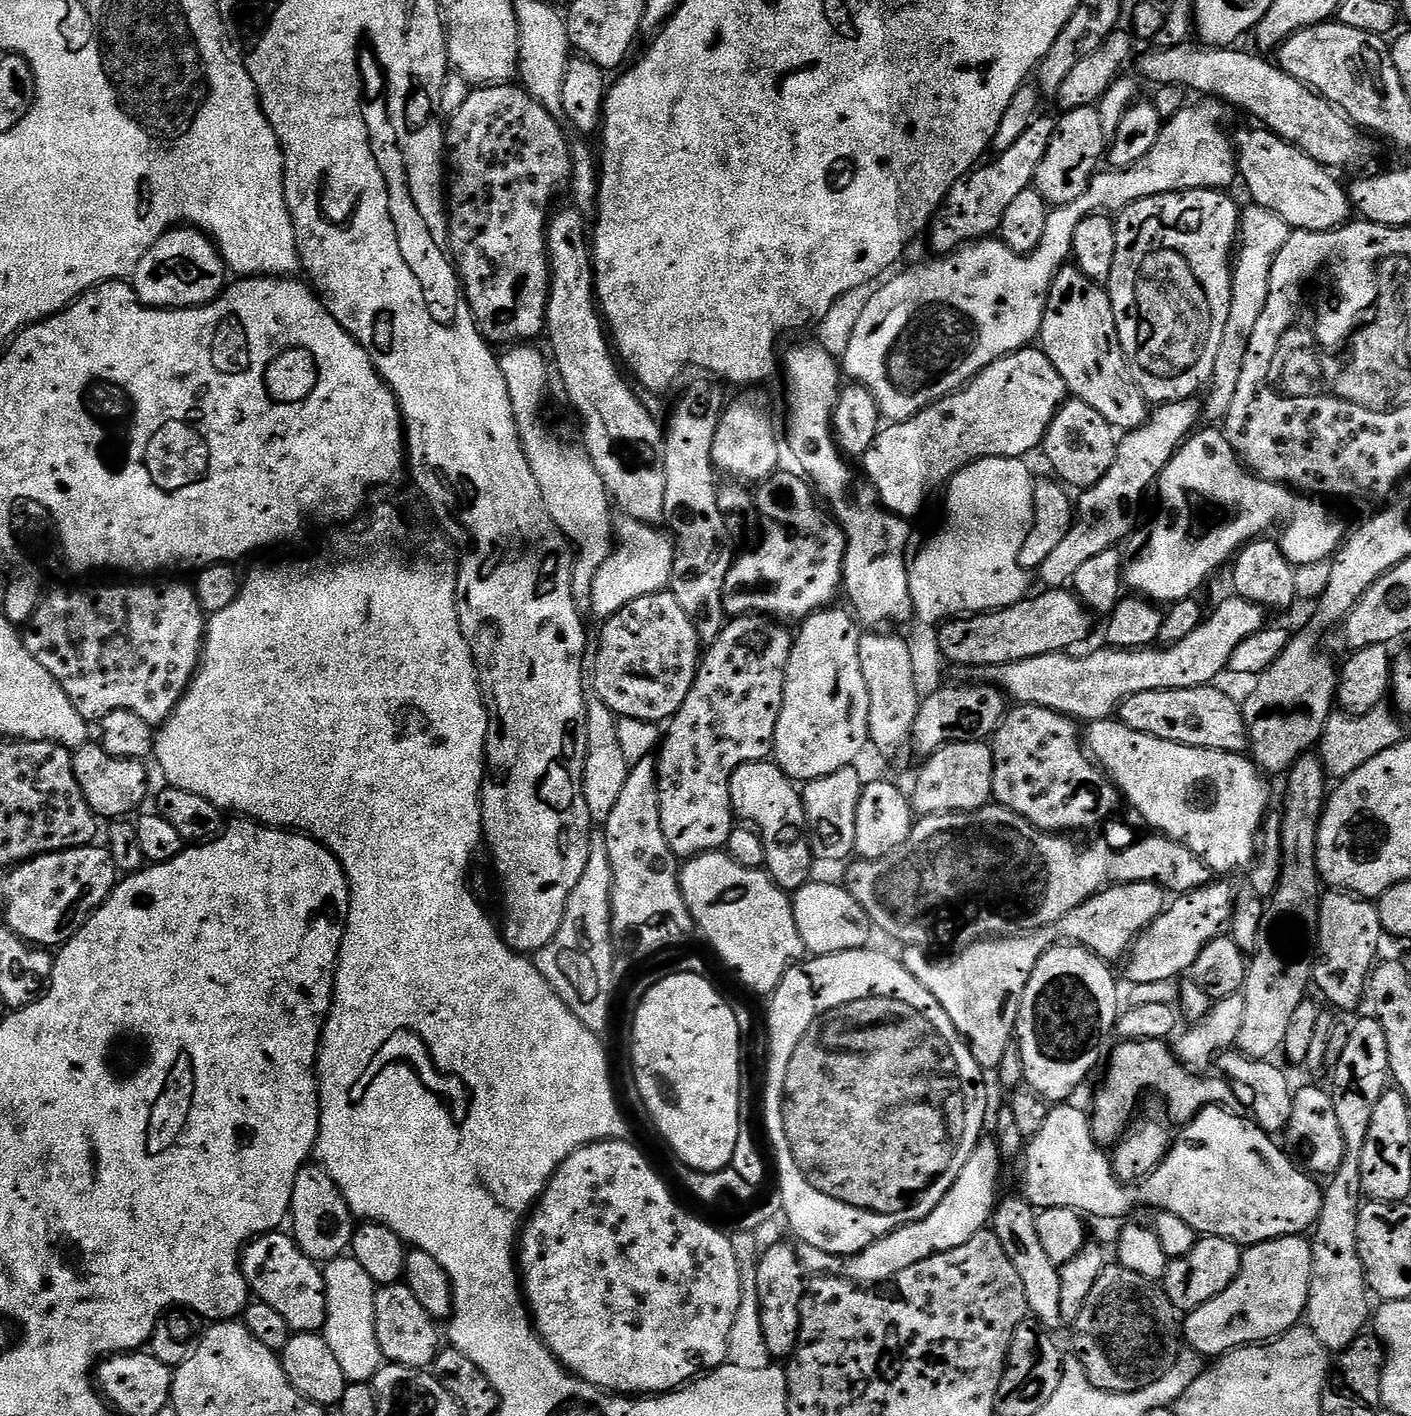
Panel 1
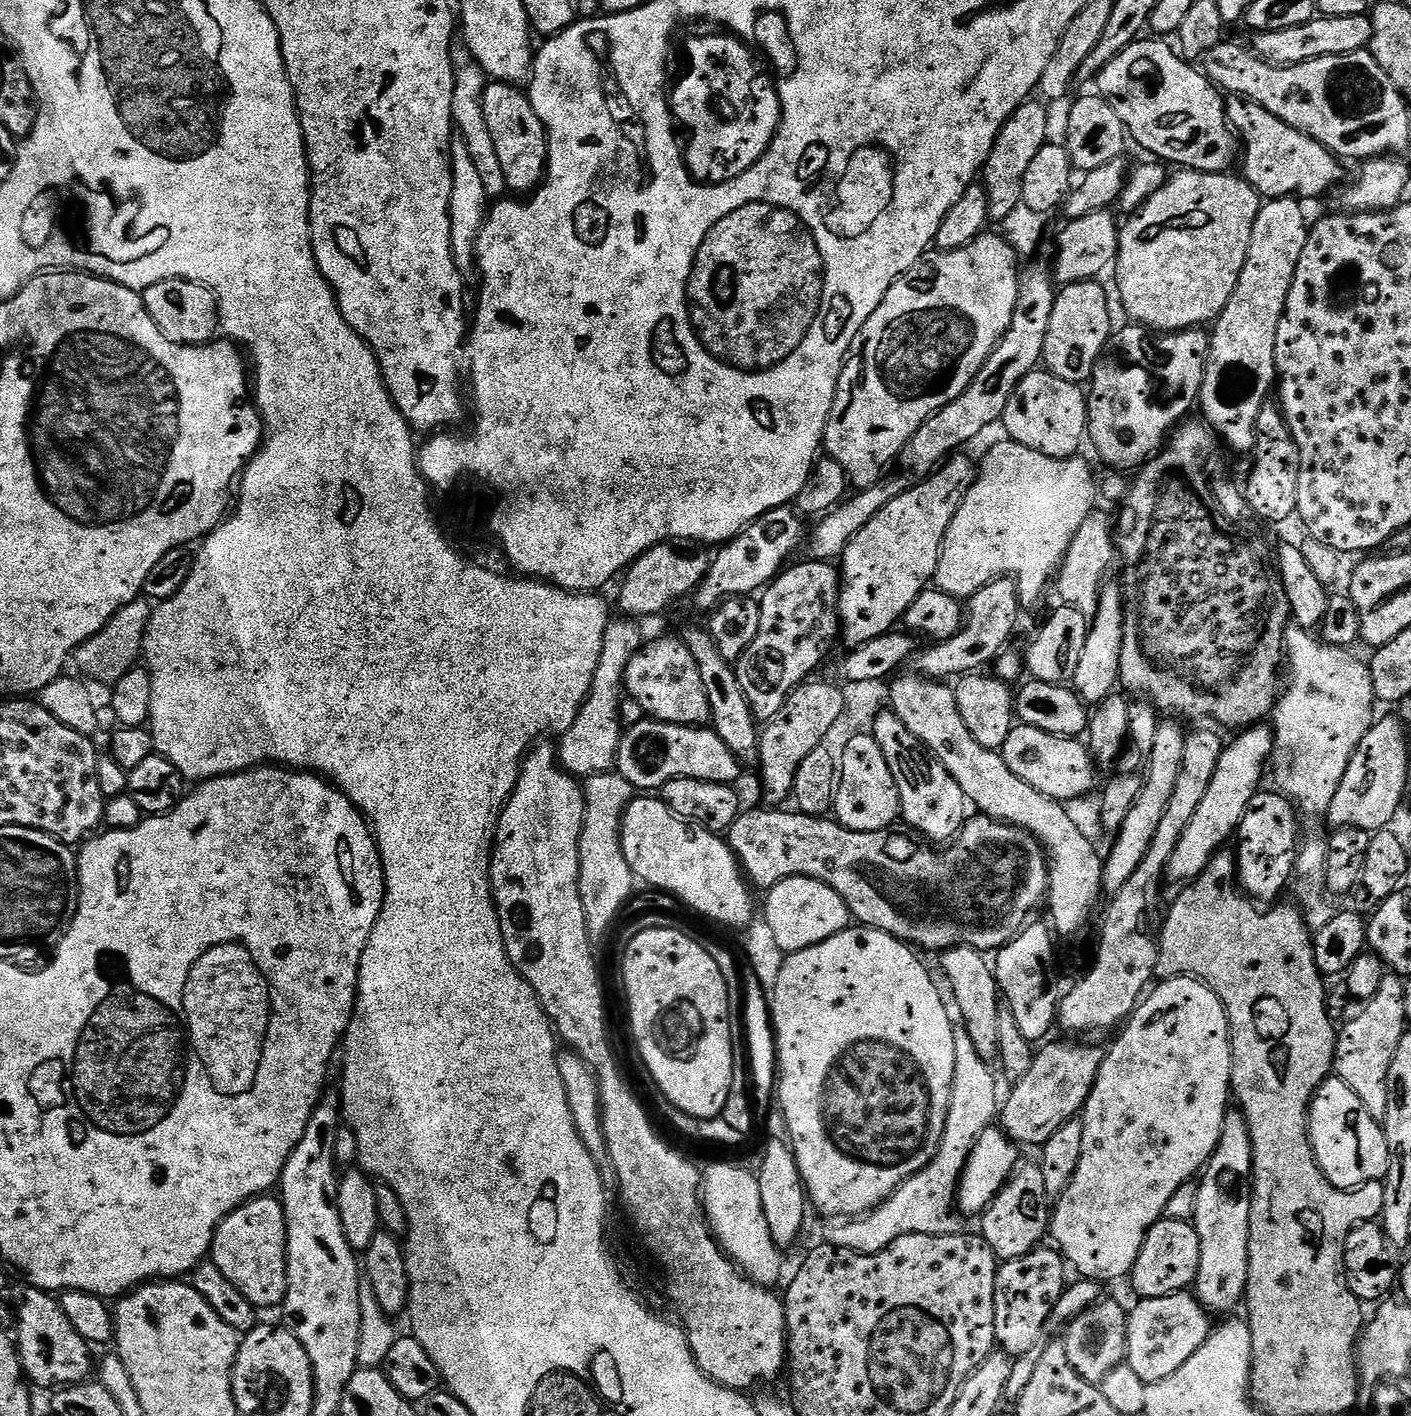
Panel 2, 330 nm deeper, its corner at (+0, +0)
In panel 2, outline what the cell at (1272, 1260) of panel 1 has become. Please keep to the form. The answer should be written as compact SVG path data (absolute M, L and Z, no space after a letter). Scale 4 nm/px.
M1188 1290L1175 1292L1162 1298L1141 1299L1139 1303L1140 1305L1136 1309L1131 1309L1128 1312L1128 1354L1126 1362L1132 1367L1134 1374L1138 1374L1138 1378L1142 1378L1145 1384L1150 1385L1162 1378L1170 1378L1170 1374L1174 1374L1174 1370L1178 1370L1178 1366L1183 1366L1194 1355L1194 1350L1198 1350L1198 1346L1202 1346L1202 1342L1206 1342L1214 1324L1213 1321L1208 1321L1210 1319L1208 1309Z

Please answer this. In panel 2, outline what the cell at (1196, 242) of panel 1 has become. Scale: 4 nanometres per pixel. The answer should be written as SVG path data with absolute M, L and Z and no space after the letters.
M1191 170L1177 171L1177 176L1169 175L1164 185L1151 196L1137 212L1131 213L1128 220L1123 221L1120 228L1120 245L1116 255L1114 273L1116 272L1116 292L1120 295L1120 304L1124 312L1129 316L1133 325L1147 328L1157 334L1165 332L1185 332L1187 328L1200 328L1208 326L1222 314L1226 302L1230 302L1230 294L1238 286L1238 278L1242 274L1242 266L1246 262L1246 250L1250 250L1250 234L1254 230L1254 218L1258 218L1262 198L1248 185L1243 178L1232 177L1232 174L1218 172L1194 172Z

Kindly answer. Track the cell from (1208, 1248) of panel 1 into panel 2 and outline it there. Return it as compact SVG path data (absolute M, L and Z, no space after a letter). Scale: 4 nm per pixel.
M1167 1218L1159 1220L1146 1234L1146 1242L1142 1242L1142 1250L1132 1267L1132 1288L1137 1292L1137 1297L1145 1300L1191 1289L1196 1283L1199 1257L1200 1243L1192 1223Z

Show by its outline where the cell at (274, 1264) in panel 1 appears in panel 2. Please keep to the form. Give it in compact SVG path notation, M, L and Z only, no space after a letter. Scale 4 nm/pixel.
M265 1194L235 1208L216 1227L210 1259L256 1309L279 1309L288 1289L288 1227L283 1203L275 1195Z

